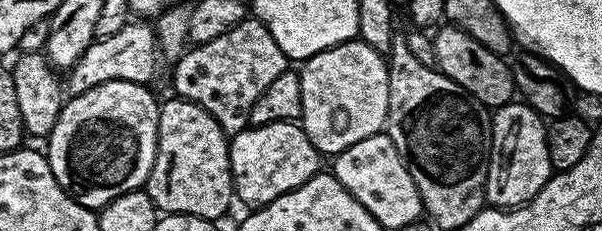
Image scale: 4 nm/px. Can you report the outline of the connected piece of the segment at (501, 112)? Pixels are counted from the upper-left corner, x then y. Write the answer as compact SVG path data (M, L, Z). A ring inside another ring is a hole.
M513 101L505 107L495 108L492 115L492 141L488 149L488 176L484 186L485 200L493 208L523 207L544 188L546 181L552 178L554 172L550 161L550 151L546 149L547 132L545 120L533 107L523 101Z

